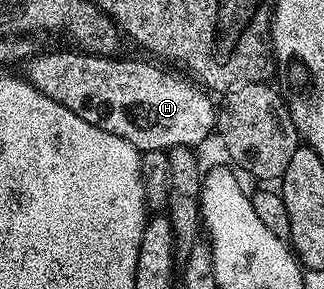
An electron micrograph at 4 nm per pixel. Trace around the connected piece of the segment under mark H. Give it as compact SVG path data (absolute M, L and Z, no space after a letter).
M71 51L75 53L43 53L36 52L35 56L26 62L25 80L33 87L37 87L37 91L41 91L45 95L49 95L49 99L53 99L57 103L61 103L61 107L69 107L69 111L73 111L73 115L85 119L85 123L89 123L93 127L101 127L101 131L109 131L109 135L117 135L121 139L125 139L129 143L133 143L133 147L140 151L146 149L163 149L162 151L170 151L173 149L181 149L184 147L199 147L199 144L206 139L217 125L217 105L210 101L208 90L200 87L194 80L188 79L186 76L178 77L170 68L158 69L150 60L147 61L115 61L114 56L100 55L97 53L89 53L86 51Z

